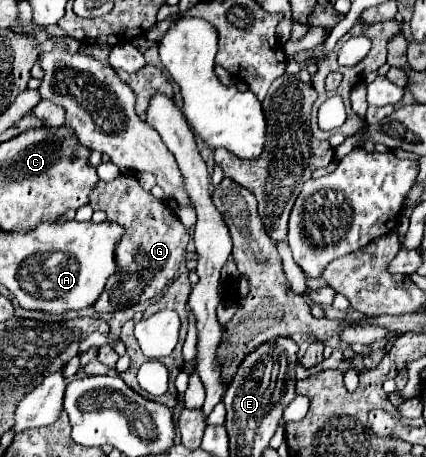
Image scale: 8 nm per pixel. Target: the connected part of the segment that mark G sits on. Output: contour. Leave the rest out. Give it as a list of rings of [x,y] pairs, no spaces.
[[[119,175],[111,183],[99,181],[89,193],[89,205],[95,211],[105,211],[107,221],[115,221],[125,229],[121,241],[115,245],[117,271],[95,301],[95,311],[113,313],[159,295],[177,275],[181,261],[185,261],[191,231],[177,219],[169,205],[145,191],[135,175]]]

